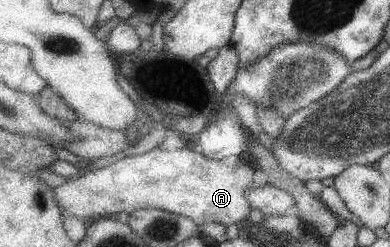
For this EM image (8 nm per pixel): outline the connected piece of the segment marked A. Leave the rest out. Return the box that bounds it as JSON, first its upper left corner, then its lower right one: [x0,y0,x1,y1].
[54,141,259,226]

